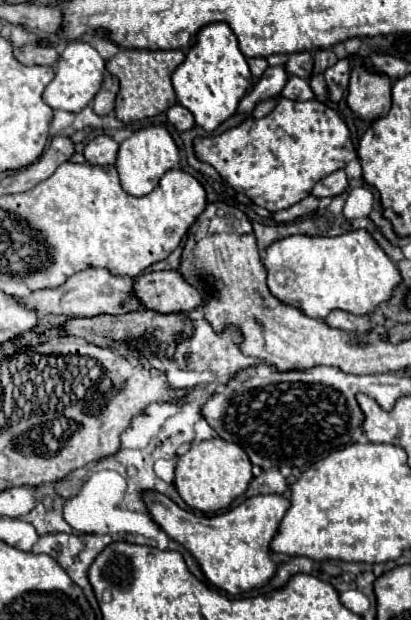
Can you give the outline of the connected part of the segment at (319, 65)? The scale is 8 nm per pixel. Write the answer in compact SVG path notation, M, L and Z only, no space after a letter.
M328 48L328 50L316 50L312 56L314 56L314 70L312 70L312 76L324 74L324 70L330 68L330 66L334 66L336 60L338 60L336 54L332 52L332 48Z

